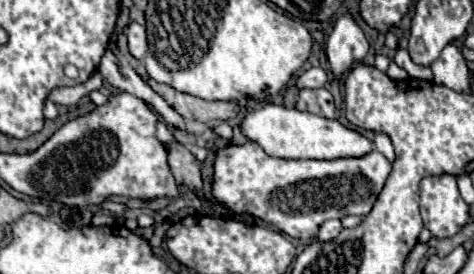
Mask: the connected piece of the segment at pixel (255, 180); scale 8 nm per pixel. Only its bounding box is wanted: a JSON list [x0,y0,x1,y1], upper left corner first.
[212,142,392,240]

